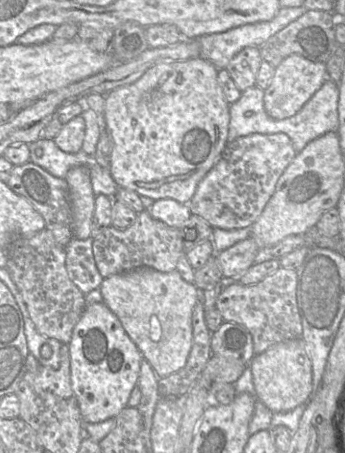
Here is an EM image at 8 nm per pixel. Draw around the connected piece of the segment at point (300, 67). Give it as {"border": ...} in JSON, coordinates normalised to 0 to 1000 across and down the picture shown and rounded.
{"border":[[[843,119],[797,148],[786,183],[765,199],[771,249],[800,265],[855,254],[948,174],[954,168],[939,137],[907,137],[870,121]]]}

